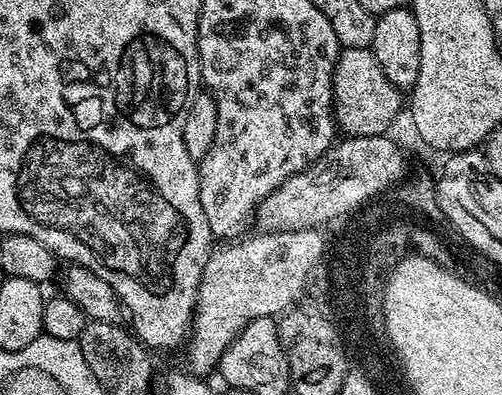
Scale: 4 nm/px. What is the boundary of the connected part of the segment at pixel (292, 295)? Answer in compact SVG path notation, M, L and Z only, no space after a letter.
M319 229L256 234L254 238L224 244L221 250L213 249L202 272L196 293L196 313L192 315L186 339L187 369L197 376L208 376L219 367L222 352L226 352L246 324L285 313L324 258L324 238Z

